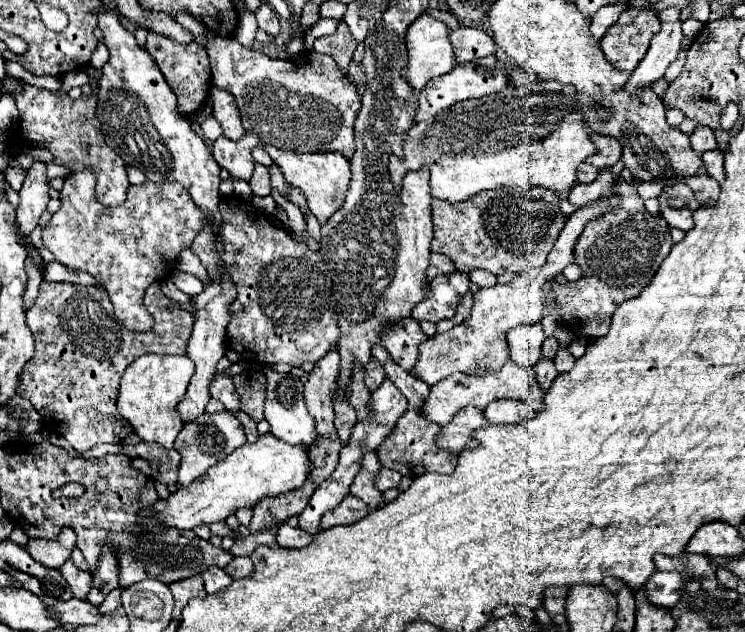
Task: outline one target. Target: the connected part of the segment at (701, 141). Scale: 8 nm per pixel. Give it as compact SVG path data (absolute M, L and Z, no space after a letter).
M697 126L695 132L689 136L691 138L691 146L697 154L703 154L705 150L715 150L719 148L717 140L715 140L715 132L707 126Z

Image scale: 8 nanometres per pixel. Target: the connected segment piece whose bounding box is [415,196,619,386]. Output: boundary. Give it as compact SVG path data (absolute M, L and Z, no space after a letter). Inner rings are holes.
M617 196L611 198L599 198L595 202L585 204L579 208L575 214L571 214L565 222L565 228L561 230L553 250L549 252L547 262L541 268L535 270L525 270L523 274L517 274L511 284L497 284L491 288L479 288L473 294L473 310L471 318L465 320L463 324L451 328L449 332L437 334L429 338L421 348L419 348L419 360L415 366L415 376L429 386L437 384L439 380L451 376L453 372L477 372L477 370L497 370L507 358L509 358L509 348L507 348L507 330L519 324L531 324L539 322L545 310L545 302L549 298L549 288L555 284L555 276L561 274L561 270L569 264L575 262L575 240L579 240L585 224L595 220L595 216L603 216L609 208L615 208L619 204Z

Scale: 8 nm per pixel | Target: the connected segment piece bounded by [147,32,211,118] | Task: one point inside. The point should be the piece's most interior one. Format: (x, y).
(185, 66)

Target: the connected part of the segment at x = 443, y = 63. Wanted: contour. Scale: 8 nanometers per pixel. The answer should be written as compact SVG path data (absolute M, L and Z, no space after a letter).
M423 12L407 30L407 52L409 52L409 64L403 70L403 76L407 76L407 82L421 90L425 88L425 84L437 76L443 76L447 72L451 72L457 66L455 60L455 52L453 52L453 44L449 40L449 32L451 28L441 22L439 18Z

